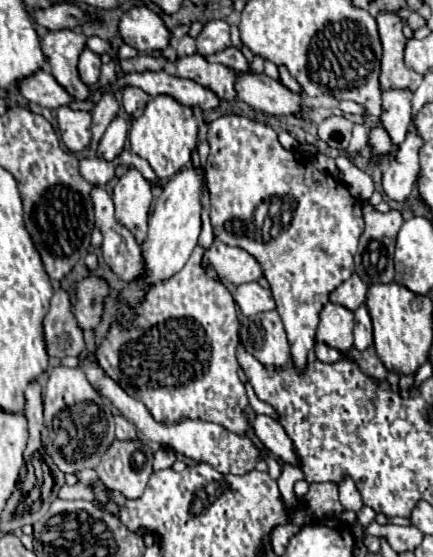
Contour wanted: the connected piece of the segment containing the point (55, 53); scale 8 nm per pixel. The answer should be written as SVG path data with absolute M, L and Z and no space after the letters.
M75 29L47 31L43 37L43 53L49 59L53 77L63 85L75 99L83 101L89 95L89 87L79 79L77 59L85 49L87 37Z

